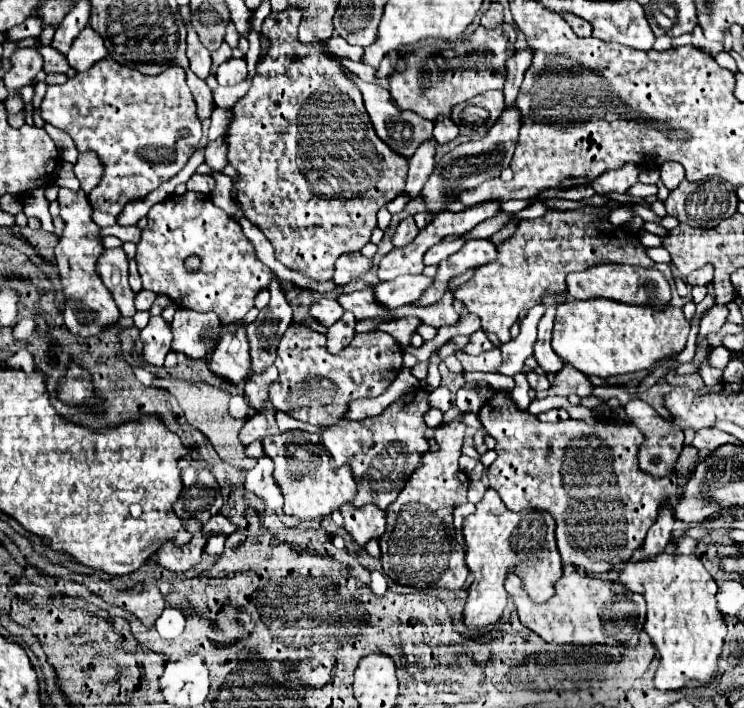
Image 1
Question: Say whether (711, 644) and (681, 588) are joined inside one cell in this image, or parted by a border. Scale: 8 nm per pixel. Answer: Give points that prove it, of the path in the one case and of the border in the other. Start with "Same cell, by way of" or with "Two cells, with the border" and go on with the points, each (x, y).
Same cell, by way of (714, 643)

